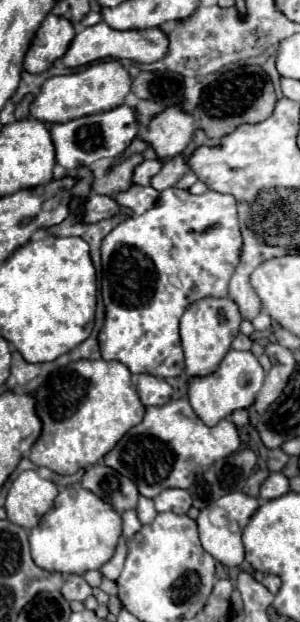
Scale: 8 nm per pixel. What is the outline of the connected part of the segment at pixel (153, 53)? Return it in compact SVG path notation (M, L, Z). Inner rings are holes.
M102 20L96 26L84 28L82 32L78 32L74 36L68 52L62 56L62 62L66 68L86 66L86 64L92 64L92 62L104 60L104 58L114 58L114 60L128 58L128 60L136 60L136 62L156 62L156 60L164 58L166 48L168 48L168 38L160 28L152 28L150 32L148 30L114 30Z

